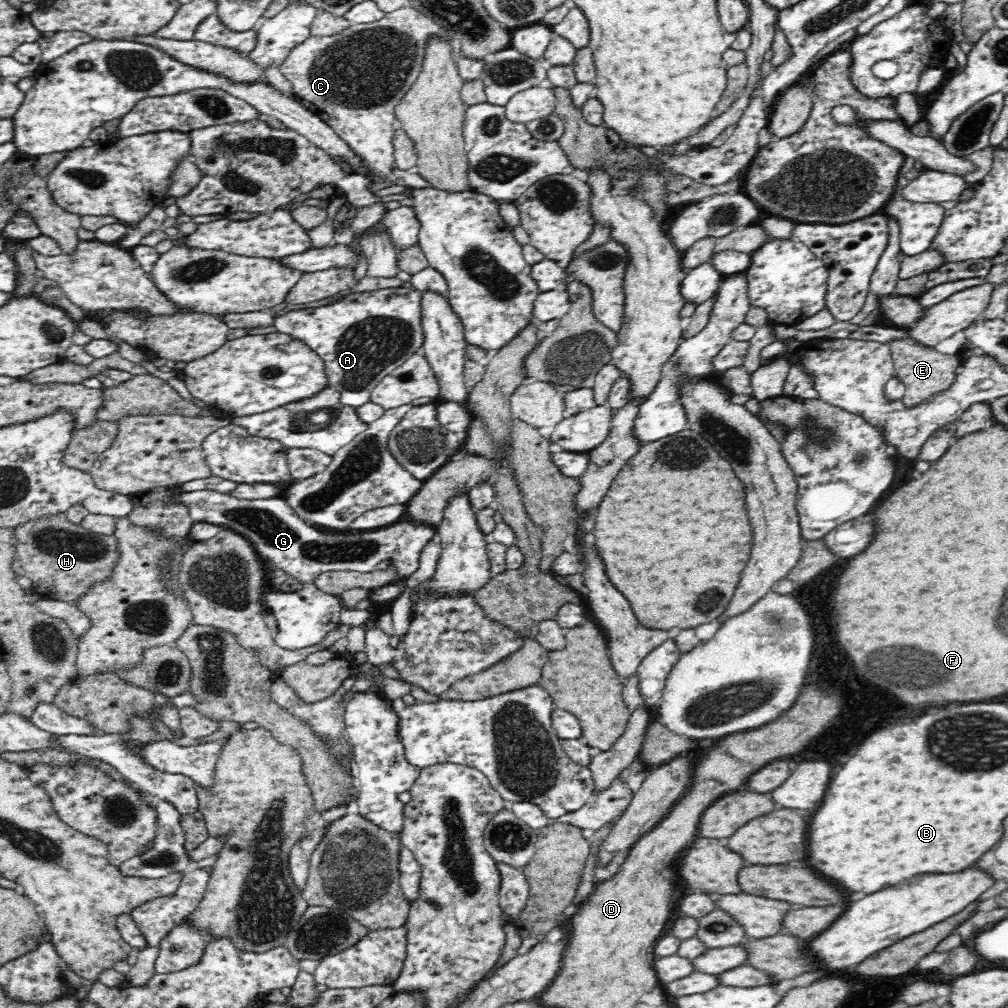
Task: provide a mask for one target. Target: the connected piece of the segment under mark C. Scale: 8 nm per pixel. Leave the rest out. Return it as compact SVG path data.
M403 7L385 13L384 18L368 24L352 24L346 30L334 36L314 36L290 50L279 70L293 85L295 98L306 108L322 117L346 141L354 154L366 165L366 178L370 182L386 180L394 168L394 120L395 108L402 96L412 88L416 78L422 72L422 62L426 54L426 44L432 36L444 36L453 47L453 59L456 61L459 75L464 81L476 80L484 70L484 61L462 55L460 45L455 46L450 37L438 23L429 16L412 7Z

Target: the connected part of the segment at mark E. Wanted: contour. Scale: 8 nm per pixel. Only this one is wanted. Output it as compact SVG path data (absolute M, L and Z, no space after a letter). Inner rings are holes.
M910 338L895 340L888 343L890 346L893 362L894 376L904 383L905 394L901 399L906 407L913 407L950 388L956 378L956 370L962 365L962 358L958 353L940 354L934 347L921 346Z

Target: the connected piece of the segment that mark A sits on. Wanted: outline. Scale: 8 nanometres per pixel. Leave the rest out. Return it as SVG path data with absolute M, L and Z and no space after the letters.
M394 287L350 293L335 303L307 309L293 309L286 314L273 315L273 329L294 337L321 356L325 363L328 386L340 394L340 403L346 407L360 407L371 402L372 389L398 366L407 362L423 346L422 309L419 292L413 287Z

